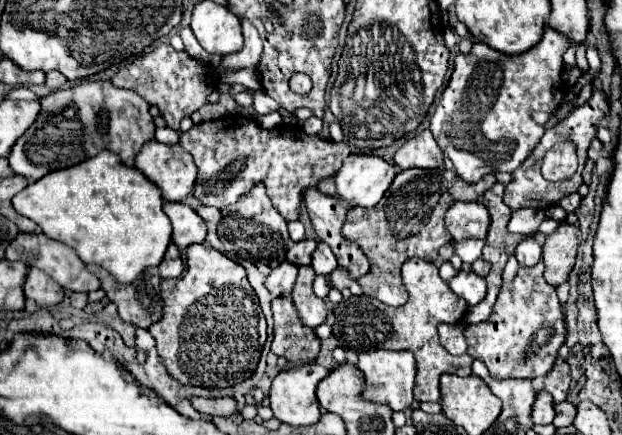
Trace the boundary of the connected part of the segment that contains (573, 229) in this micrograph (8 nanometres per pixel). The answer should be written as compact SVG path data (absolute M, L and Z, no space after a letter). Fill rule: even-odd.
M562 224L556 232L546 236L544 242L544 278L552 286L560 286L562 282L568 280L568 274L574 266L576 250L580 246L580 230L578 226Z

